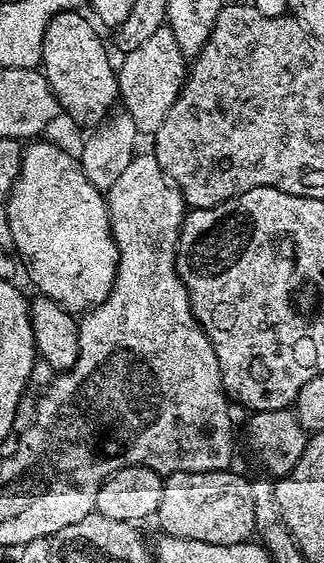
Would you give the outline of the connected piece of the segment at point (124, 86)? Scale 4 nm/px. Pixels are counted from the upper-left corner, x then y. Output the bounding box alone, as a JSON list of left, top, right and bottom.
[116,24,187,135]

